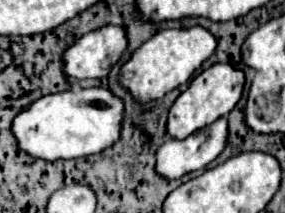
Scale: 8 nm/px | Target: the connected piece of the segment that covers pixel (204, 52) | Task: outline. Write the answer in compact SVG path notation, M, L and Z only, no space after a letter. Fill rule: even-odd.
M193 25L189 29L165 29L145 41L131 59L121 67L121 83L133 93L139 103L147 103L151 99L159 99L171 89L187 83L195 69L207 61L215 49L219 39L201 25Z

